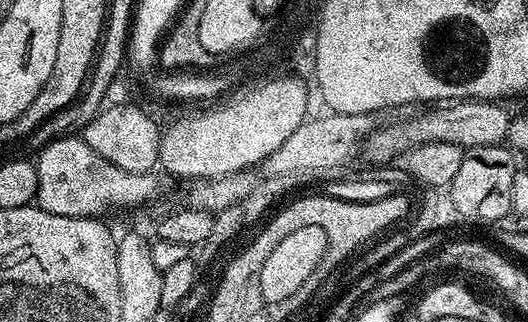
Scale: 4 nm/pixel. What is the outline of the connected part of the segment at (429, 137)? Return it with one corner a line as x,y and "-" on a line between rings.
461,100
446,106
435,106
433,110
423,110
416,120
408,124
387,124
376,127
365,141
365,156
375,166
387,166
394,156
410,153
415,147
425,146
429,142
453,142
461,149
480,148
481,146
500,146
506,141
511,125
512,113
503,109
502,103
493,100

